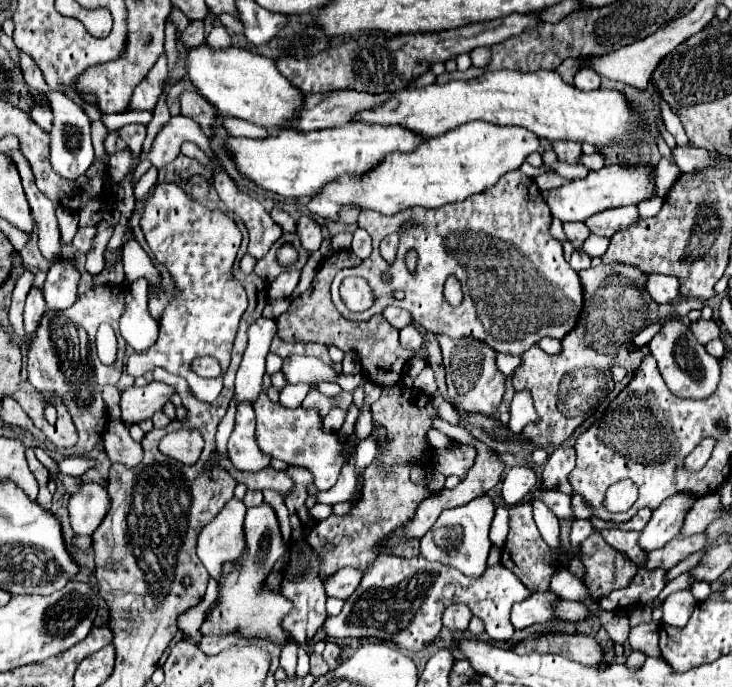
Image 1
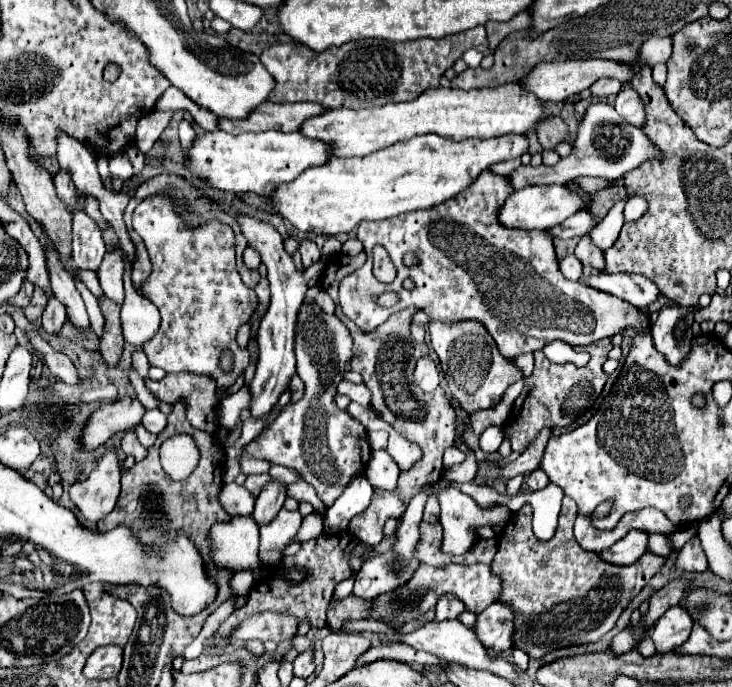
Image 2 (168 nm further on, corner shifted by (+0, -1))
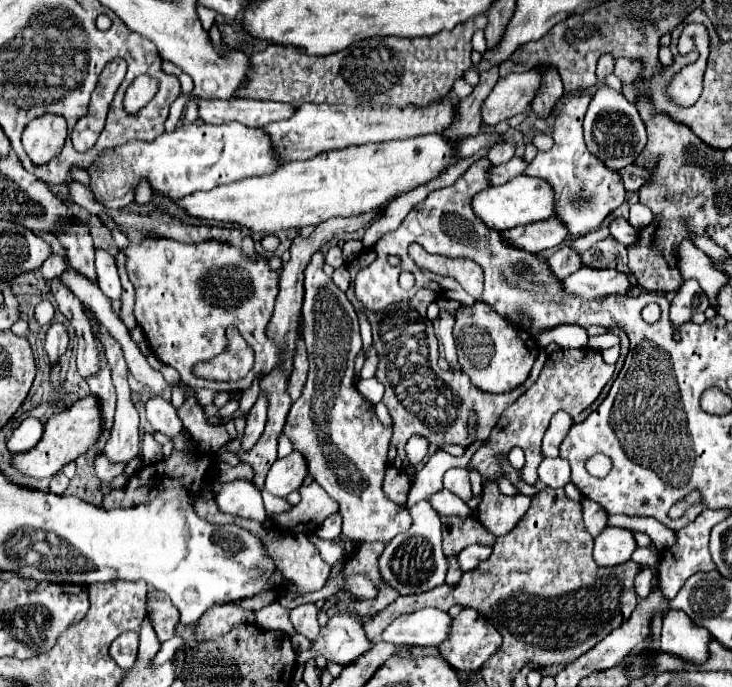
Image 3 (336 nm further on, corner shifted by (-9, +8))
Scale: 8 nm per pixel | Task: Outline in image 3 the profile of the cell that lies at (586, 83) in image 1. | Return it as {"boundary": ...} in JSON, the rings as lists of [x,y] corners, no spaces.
{"boundary":[[[617,59],[613,73],[621,79],[623,85],[629,85],[639,75],[639,71],[641,71],[641,65],[639,63],[629,63],[627,59]]]}

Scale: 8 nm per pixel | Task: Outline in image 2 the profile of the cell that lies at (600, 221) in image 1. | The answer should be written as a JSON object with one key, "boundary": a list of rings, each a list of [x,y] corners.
{"boundary":[[[576,212],[576,216],[570,216],[568,220],[564,220],[564,224],[558,224],[556,228],[548,228],[546,232],[552,236],[552,238],[574,238],[574,236],[580,236],[580,234],[586,234],[594,228],[594,220],[592,220],[592,214],[590,212]]]}

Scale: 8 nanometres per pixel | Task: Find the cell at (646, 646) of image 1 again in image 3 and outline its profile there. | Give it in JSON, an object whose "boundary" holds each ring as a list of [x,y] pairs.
{"boundary":[[[644,567],[635,578],[635,591],[638,596],[638,601],[641,602],[651,592],[651,580],[653,578],[652,570],[649,567]]]}

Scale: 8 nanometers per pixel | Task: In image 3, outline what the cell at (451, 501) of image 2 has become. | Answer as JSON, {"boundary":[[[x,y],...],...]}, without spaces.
{"boundary":[[[449,469],[443,475],[443,487],[451,493],[455,493],[457,497],[461,497],[463,501],[469,501],[473,497],[471,491],[471,483],[467,477],[467,469]]]}

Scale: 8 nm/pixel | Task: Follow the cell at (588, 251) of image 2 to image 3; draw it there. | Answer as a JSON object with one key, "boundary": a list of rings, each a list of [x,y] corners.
{"boundary":[[[607,237],[607,239],[595,243],[589,251],[585,251],[581,255],[581,259],[589,267],[597,267],[597,269],[613,267],[617,271],[631,275],[631,271],[627,267],[627,249],[625,249],[625,245],[621,245],[613,237]]]}

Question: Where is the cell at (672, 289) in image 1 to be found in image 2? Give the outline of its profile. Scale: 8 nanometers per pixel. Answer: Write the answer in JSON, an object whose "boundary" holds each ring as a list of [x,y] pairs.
{"boundary":[[[596,274],[588,278],[580,278],[584,286],[596,288],[600,292],[612,294],[636,308],[646,308],[658,298],[658,288],[654,282],[640,274]]]}

